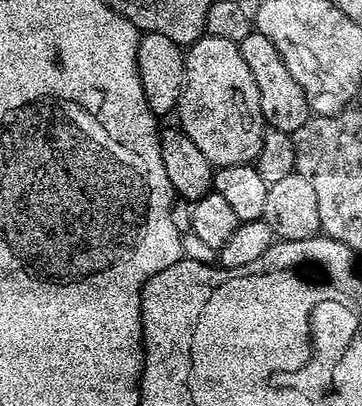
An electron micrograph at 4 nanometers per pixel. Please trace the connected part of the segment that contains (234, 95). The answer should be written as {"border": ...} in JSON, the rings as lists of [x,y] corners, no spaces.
{"border":[[[203,35],[195,40],[187,49],[184,58],[184,89],[178,105],[179,127],[206,154],[213,166],[225,168],[250,164],[258,158],[258,150],[262,150],[262,138],[266,131],[262,106],[258,102],[258,85],[254,82],[254,74],[250,74],[250,66],[242,59],[242,50],[238,44],[226,38],[214,38]]]}

